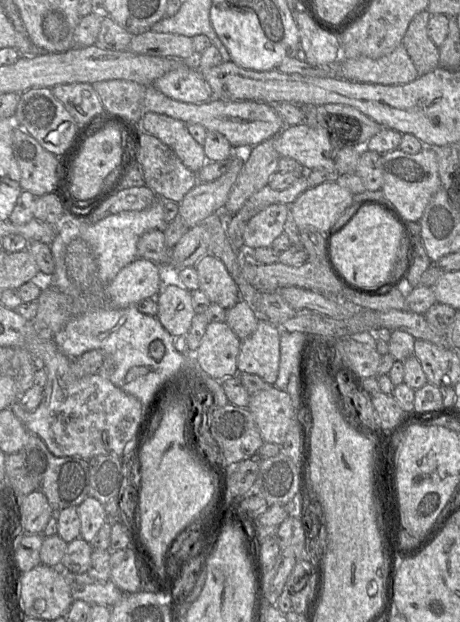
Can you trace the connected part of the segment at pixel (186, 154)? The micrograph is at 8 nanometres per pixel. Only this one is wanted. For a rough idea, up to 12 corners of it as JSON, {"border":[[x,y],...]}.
{"border":[[145,112],[141,131],[169,146],[191,171],[206,163],[204,147],[183,121]]}

